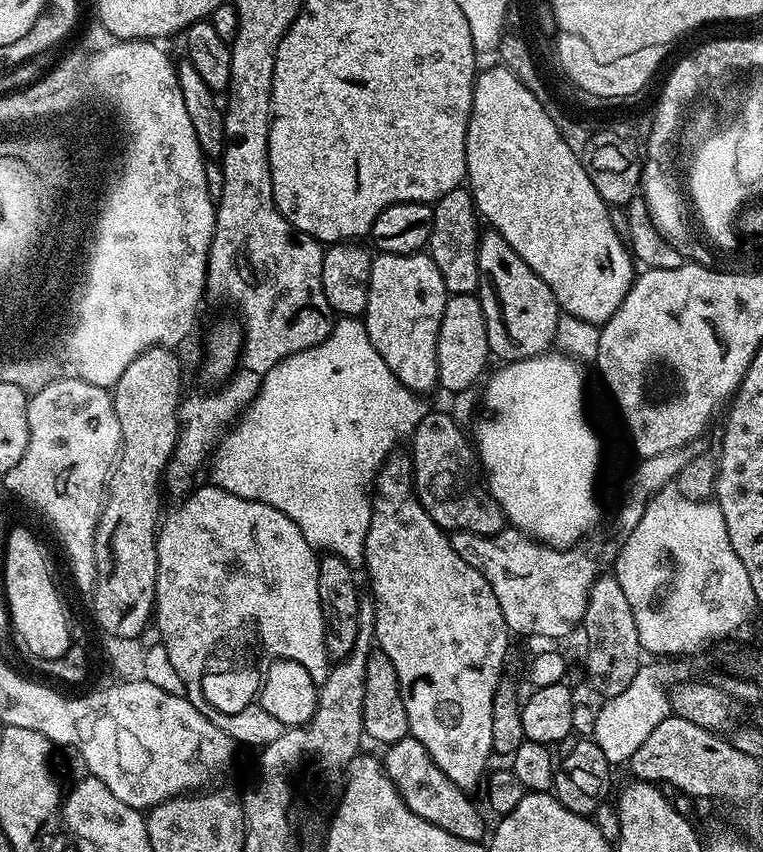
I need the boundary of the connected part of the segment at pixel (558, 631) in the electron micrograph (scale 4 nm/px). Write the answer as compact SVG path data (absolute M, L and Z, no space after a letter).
M511 526L493 536L453 531L450 539L454 550L490 582L509 633L560 640L581 627L588 591L598 577L594 545L553 546Z

